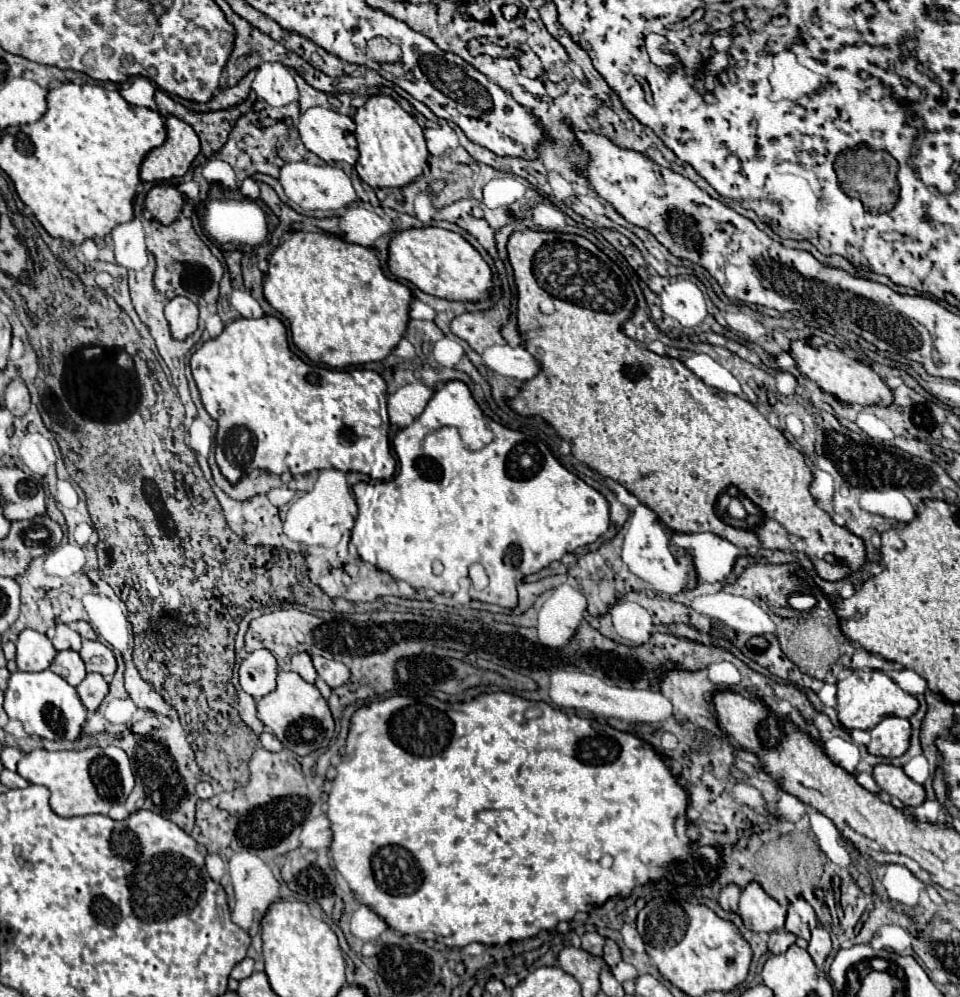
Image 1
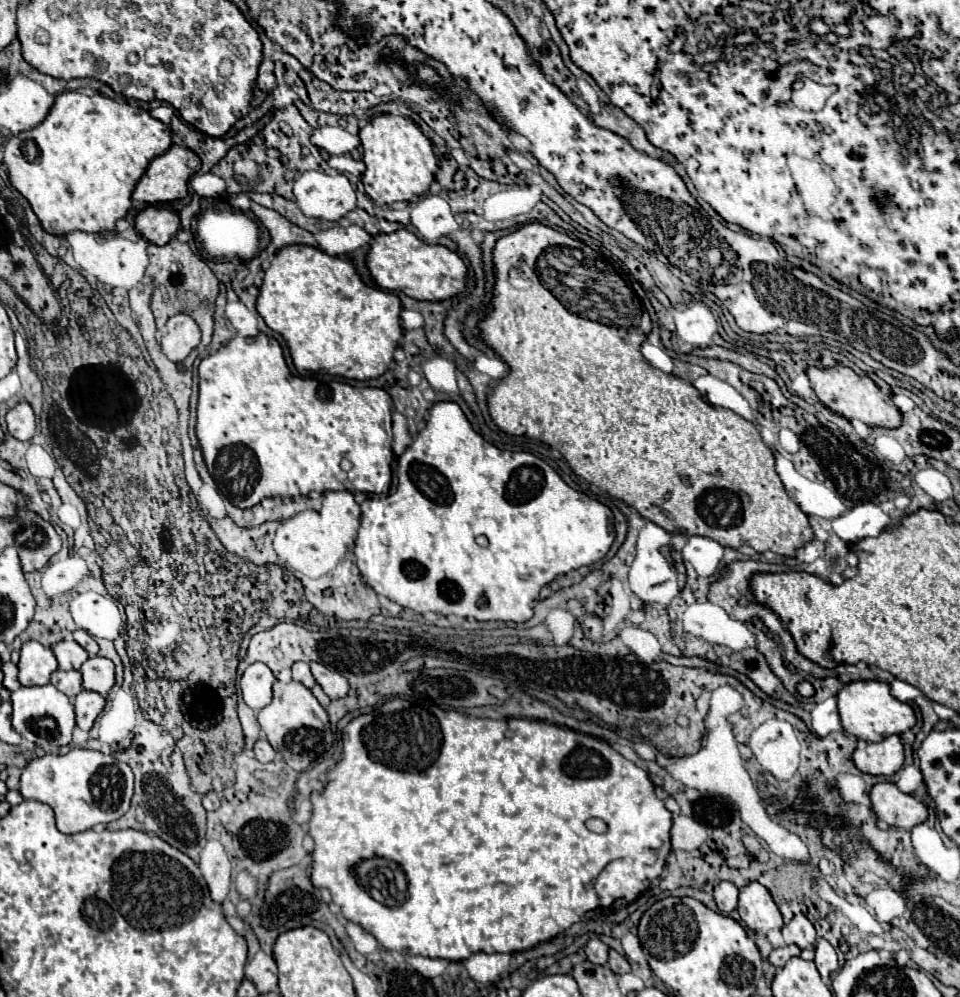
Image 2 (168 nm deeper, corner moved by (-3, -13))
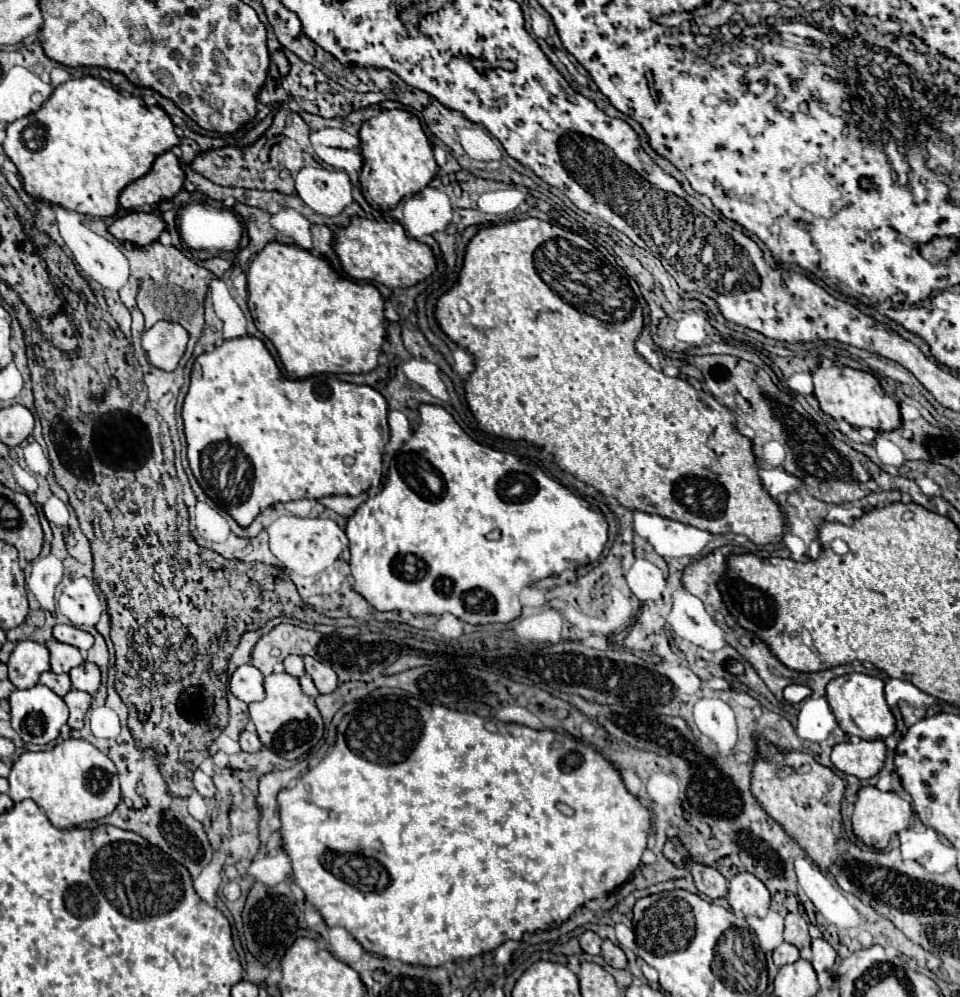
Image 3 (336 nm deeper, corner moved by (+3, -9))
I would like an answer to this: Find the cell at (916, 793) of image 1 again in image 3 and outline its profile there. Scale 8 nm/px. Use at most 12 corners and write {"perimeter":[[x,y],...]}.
{"perimeter":[[862,787],[852,829],[884,849],[914,811],[890,791]]}

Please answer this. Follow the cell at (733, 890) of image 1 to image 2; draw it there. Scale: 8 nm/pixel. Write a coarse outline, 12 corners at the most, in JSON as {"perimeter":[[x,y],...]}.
{"perimeter":[[730,881],[714,887],[714,901],[722,913],[738,905],[738,889]]}

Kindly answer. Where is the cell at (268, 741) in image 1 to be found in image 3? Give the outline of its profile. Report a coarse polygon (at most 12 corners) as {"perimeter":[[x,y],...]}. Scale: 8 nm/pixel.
{"perimeter":[[254,729],[242,731],[240,747],[246,753],[262,749]]}

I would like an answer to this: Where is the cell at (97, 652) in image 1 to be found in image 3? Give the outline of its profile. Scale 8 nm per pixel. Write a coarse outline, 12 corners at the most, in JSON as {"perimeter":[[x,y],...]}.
{"perimeter":[[92,661],[70,671],[72,689],[96,695],[100,667]]}

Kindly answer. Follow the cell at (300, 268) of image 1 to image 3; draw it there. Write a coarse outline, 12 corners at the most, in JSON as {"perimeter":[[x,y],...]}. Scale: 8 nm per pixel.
{"perimeter":[[268,243],[248,309],[294,379],[368,373],[384,297]]}

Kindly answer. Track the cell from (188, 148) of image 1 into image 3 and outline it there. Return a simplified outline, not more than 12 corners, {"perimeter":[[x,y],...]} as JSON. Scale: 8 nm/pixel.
{"perimeter":[[166,151],[120,193],[122,209],[174,199],[184,179]]}

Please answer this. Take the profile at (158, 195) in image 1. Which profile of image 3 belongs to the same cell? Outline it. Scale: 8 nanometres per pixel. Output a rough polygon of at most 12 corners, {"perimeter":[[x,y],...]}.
{"perimeter":[[130,211],[108,227],[116,239],[154,243],[166,223],[158,213]]}

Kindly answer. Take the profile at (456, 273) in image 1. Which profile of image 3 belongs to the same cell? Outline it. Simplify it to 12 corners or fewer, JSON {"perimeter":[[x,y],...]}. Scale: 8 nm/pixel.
{"perimeter":[[352,217],[334,249],[356,281],[406,289],[436,271],[398,221]]}

